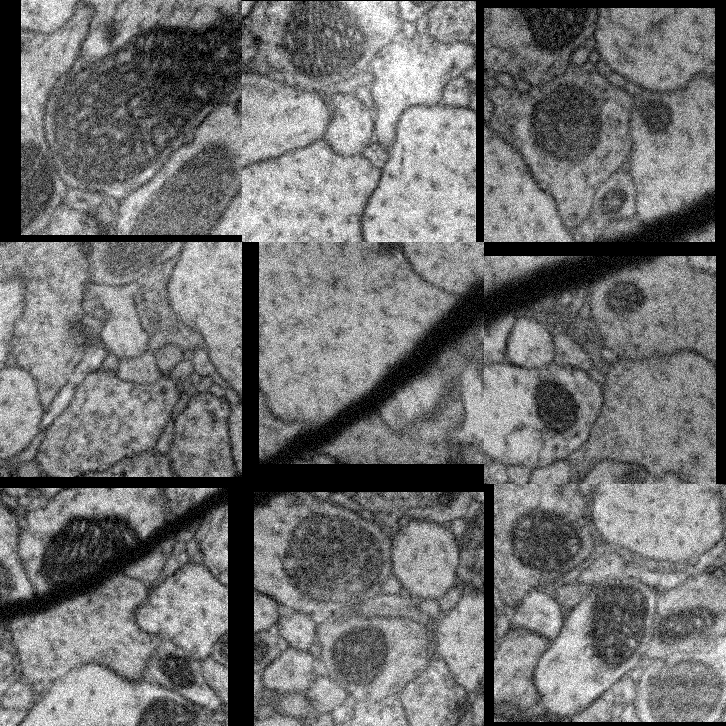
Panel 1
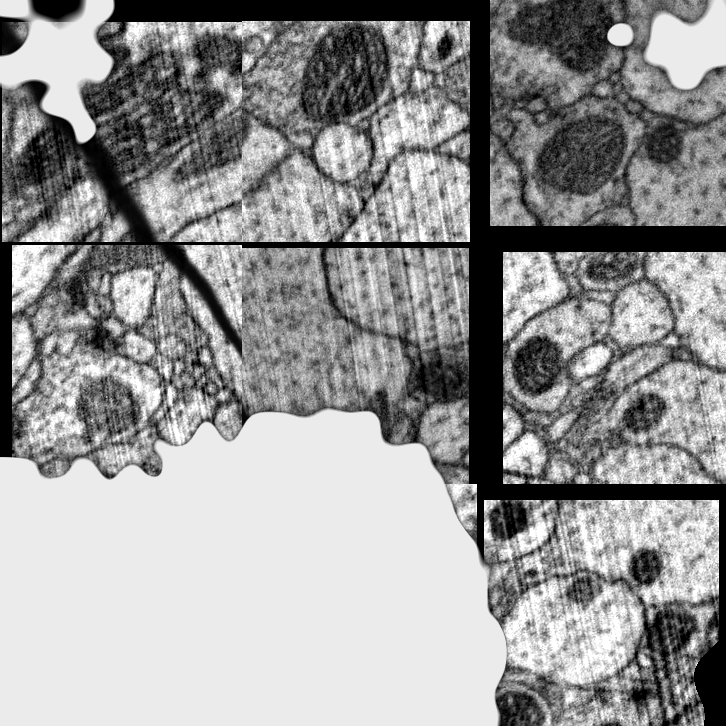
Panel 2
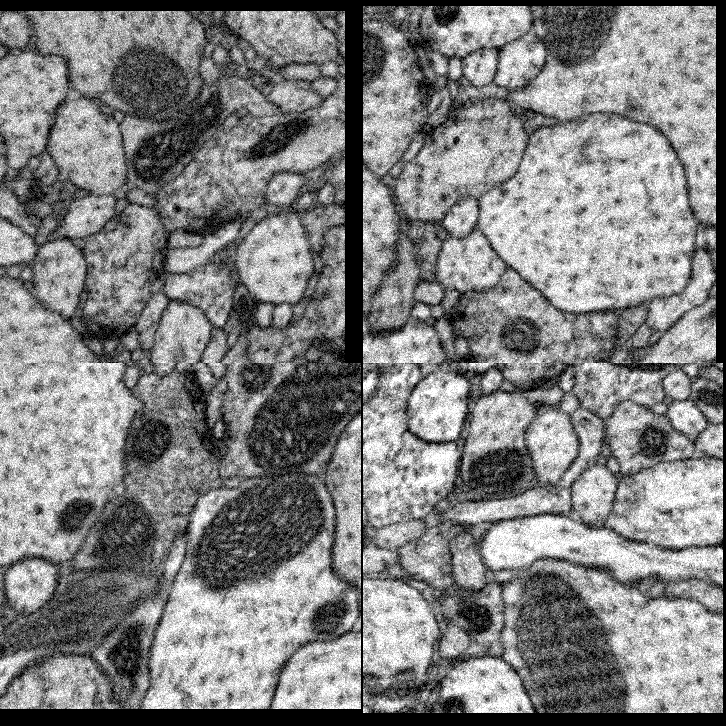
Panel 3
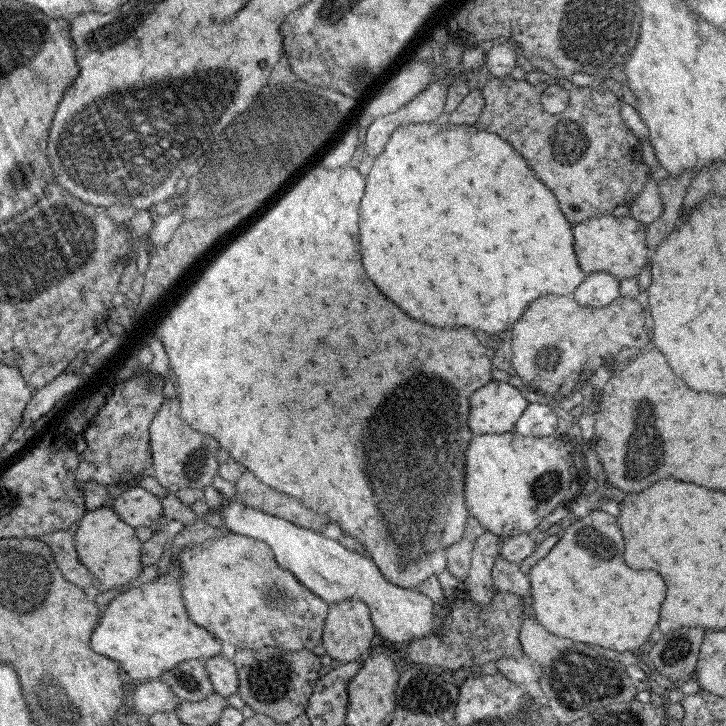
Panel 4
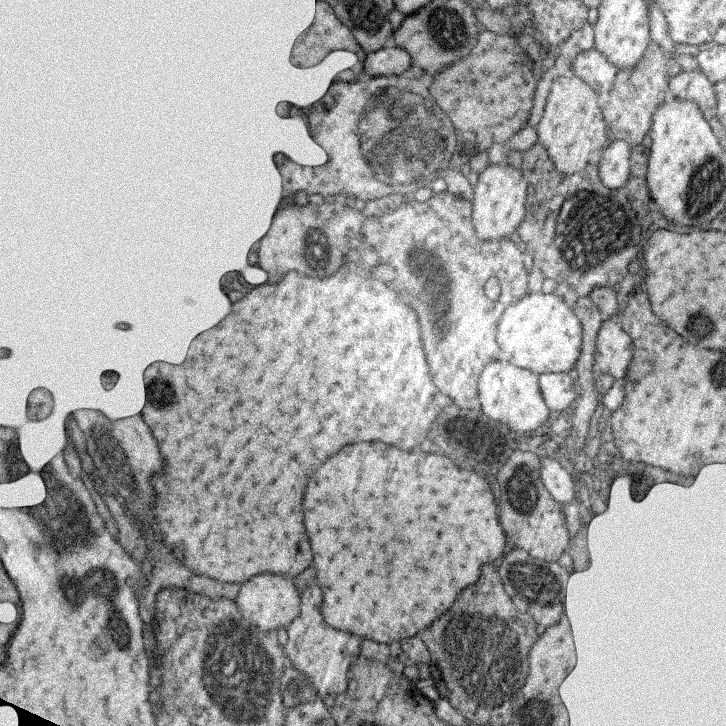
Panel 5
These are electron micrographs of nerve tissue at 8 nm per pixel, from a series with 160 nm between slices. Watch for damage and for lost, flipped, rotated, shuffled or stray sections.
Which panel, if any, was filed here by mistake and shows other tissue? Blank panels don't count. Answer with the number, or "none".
none

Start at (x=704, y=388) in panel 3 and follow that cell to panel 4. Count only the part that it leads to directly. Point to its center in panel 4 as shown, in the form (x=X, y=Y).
(x=190, y=681)

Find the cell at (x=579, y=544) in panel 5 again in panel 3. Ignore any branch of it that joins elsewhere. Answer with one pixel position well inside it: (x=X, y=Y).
(x=469, y=263)

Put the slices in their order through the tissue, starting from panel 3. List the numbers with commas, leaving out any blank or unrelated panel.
3, 4, 1, 2, 5

